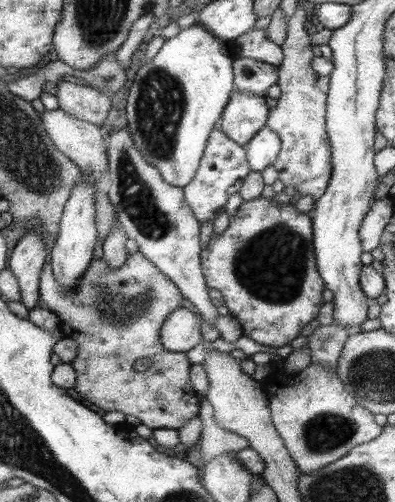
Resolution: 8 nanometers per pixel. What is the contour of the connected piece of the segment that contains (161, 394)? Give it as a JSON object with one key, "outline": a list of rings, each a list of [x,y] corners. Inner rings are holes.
{"outline":[[[140,250],[136,251],[133,254],[129,254],[126,258],[126,261],[122,263],[119,268],[115,270],[110,269],[107,266],[107,263],[103,261],[103,258],[96,259],[92,258],[89,268],[82,274],[78,281],[76,282],[75,288],[73,290],[68,290],[67,292],[64,289],[60,289],[58,280],[55,277],[53,272],[53,267],[51,263],[44,264],[43,273],[39,281],[39,294],[40,294],[40,303],[42,306],[45,306],[51,312],[54,312],[58,319],[60,320],[59,328],[63,333],[64,338],[71,339],[77,343],[78,348],[78,357],[74,359],[70,364],[76,370],[77,378],[75,381],[74,389],[78,391],[78,395],[82,395],[86,401],[94,401],[92,405],[100,407],[105,413],[110,413],[110,411],[120,411],[126,415],[133,415],[137,417],[142,424],[150,429],[175,429],[178,430],[181,427],[184,427],[190,419],[199,415],[201,401],[198,400],[198,393],[193,388],[193,385],[190,381],[190,372],[193,364],[188,361],[188,357],[185,353],[170,353],[164,349],[163,343],[161,342],[161,329],[163,323],[168,319],[168,316],[176,309],[180,308],[182,305],[182,292],[178,289],[178,286],[167,277],[166,274],[163,274],[156,266],[155,263],[152,263]],[[139,359],[150,359],[152,366],[148,370],[143,372],[138,372],[134,370],[134,363]]]}

